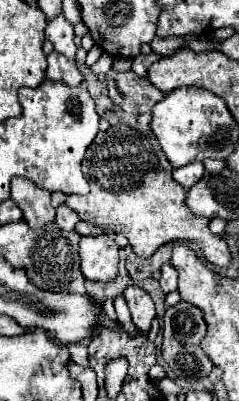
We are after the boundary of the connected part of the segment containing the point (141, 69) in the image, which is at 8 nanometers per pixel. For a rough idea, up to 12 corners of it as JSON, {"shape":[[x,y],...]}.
{"shape":[[157,53],[137,55],[133,71],[147,77],[151,63],[159,61]]}

